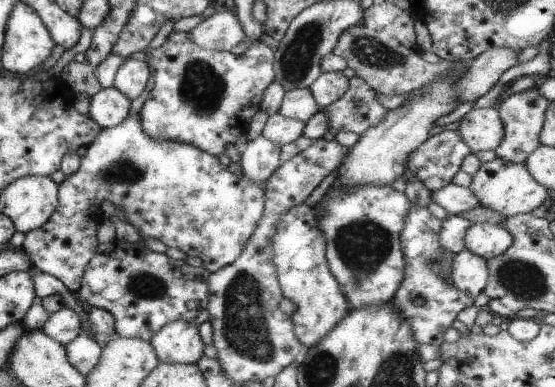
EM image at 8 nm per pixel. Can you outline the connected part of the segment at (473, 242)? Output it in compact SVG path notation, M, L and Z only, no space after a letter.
M472 223L463 236L464 249L486 260L506 250L511 242L511 234L498 224Z

